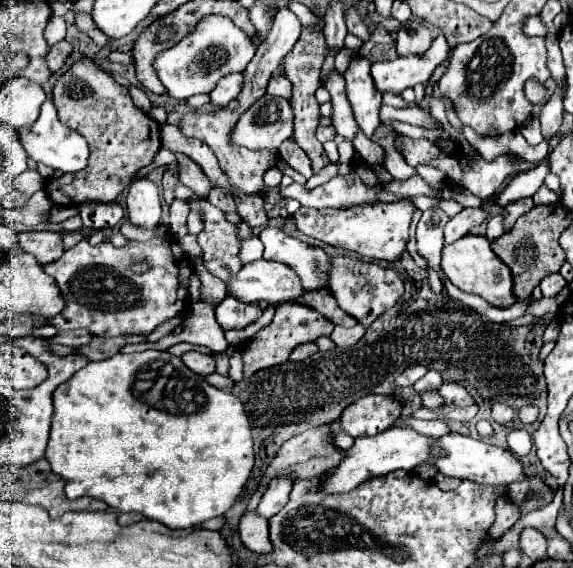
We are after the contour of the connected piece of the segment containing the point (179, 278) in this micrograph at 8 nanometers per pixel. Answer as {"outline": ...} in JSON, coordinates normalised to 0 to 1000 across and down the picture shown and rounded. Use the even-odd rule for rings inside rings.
{"outline":[[[274,403],[274,410],[288,410],[288,414],[264,417],[253,428],[222,424],[222,431],[215,431],[215,435],[197,435],[190,424],[180,424],[162,435],[162,431],[155,431],[152,421],[145,421],[127,438],[117,438],[106,456],[79,467],[79,477],[99,495],[99,502],[110,512],[110,523],[117,530],[113,548],[92,562],[92,572],[103,583],[155,579],[159,590],[166,590],[166,593],[222,593],[222,590],[260,590],[281,569],[325,551],[330,488],[337,474],[316,438],[316,431],[309,428],[309,421],[298,417],[298,410],[291,410],[291,407]],[[253,452],[257,452],[257,460],[264,460],[264,477],[257,477],[250,484],[232,484],[225,477],[225,467],[243,456],[253,456]]]}

